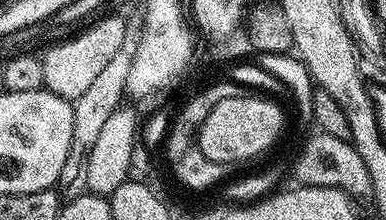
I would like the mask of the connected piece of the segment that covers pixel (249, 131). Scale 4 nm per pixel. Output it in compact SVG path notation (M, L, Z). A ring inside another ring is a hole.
M264 95L222 99L215 104L199 127L199 151L215 163L224 163L231 167L236 167L239 161L248 161L251 157L266 152L279 139L280 128L284 125L284 117L275 103L275 100Z

